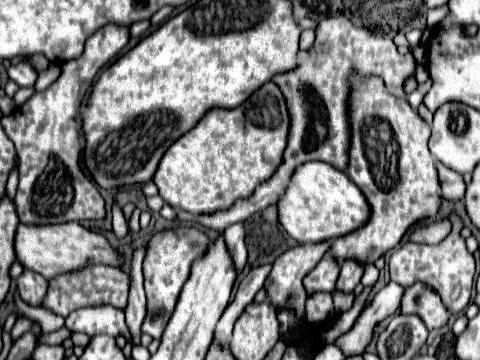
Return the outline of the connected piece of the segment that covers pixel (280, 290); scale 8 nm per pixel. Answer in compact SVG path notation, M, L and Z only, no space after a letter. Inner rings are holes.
M331 240L317 244L297 244L273 262L265 290L275 308L293 308L299 318L305 316L307 292L303 288L303 278L319 264L329 246Z

